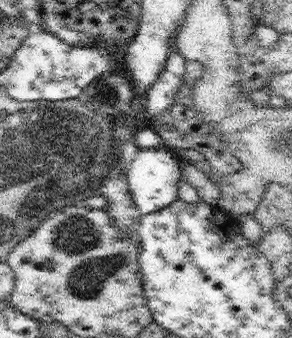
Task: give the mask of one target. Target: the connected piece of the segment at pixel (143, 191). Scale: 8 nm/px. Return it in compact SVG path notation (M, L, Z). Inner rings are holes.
M135 149L127 163L125 176L133 204L141 211L142 216L157 212L160 208L173 204L178 199L179 179L182 176L184 161L174 150Z

